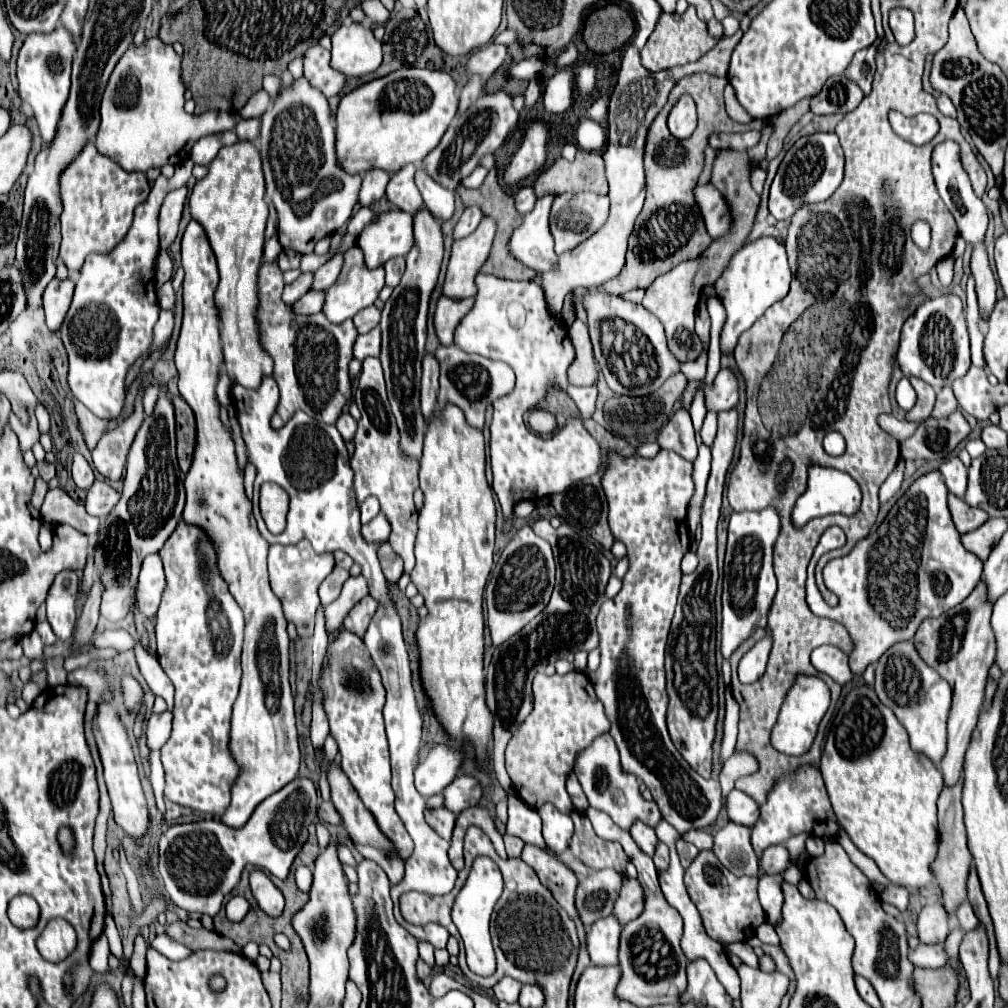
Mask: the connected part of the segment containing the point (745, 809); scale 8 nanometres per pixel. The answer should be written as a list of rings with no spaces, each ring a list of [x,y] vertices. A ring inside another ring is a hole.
[[[732,790],[726,798],[726,814],[734,824],[754,826],[754,822],[758,820],[758,804],[740,790]]]

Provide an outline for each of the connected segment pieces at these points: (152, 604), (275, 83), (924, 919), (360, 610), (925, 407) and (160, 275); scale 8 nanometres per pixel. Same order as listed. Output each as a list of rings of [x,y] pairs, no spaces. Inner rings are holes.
[[[159,554],[148,555],[142,563],[140,582],[136,588],[136,600],[142,616],[156,616],[160,606],[160,590],[164,590],[165,586],[166,579]]]
[[[267,75],[263,79],[263,89],[270,95],[272,101],[276,98],[281,90],[281,81],[274,75]]]
[[[930,902],[922,908],[916,922],[918,938],[922,944],[942,944],[950,932],[948,914],[940,902]]]
[[[358,602],[344,618],[344,628],[358,634],[358,636],[364,636],[366,632],[366,626],[370,624],[370,618],[374,616],[378,608],[378,602]]]
[[[908,378],[908,380],[910,380],[912,388],[914,388],[916,394],[918,394],[918,402],[916,402],[916,406],[908,412],[908,418],[914,420],[914,422],[916,422],[916,420],[924,420],[924,418],[928,418],[928,416],[932,414],[936,392],[934,392],[934,388],[930,388],[928,384],[924,384],[924,382],[918,380],[918,378]]]
[[[160,252],[160,264],[158,264],[158,270],[156,270],[156,290],[160,290],[160,286],[164,282],[168,282],[172,278],[172,262],[170,262],[170,256],[168,252]]]

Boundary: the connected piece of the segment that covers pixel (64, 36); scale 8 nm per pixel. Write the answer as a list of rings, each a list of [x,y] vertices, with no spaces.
[[[58,26],[50,34],[30,34],[24,40],[18,56],[18,92],[22,102],[30,104],[34,118],[38,118],[40,136],[44,146],[48,146],[58,130],[64,104],[70,94],[70,64],[76,46],[64,26]]]

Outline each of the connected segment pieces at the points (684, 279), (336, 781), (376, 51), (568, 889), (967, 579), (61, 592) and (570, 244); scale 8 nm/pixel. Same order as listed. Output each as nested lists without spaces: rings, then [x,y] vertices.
[[[726,232],[726,236],[712,240],[712,268],[708,268],[708,264],[700,264],[700,260],[690,260],[690,262],[682,262],[678,266],[674,266],[670,272],[658,276],[650,288],[646,290],[646,296],[642,300],[642,306],[646,310],[650,310],[654,316],[658,316],[658,320],[664,324],[666,330],[666,338],[668,338],[668,346],[672,350],[672,354],[686,362],[686,360],[696,360],[704,346],[702,340],[698,338],[698,334],[694,332],[694,316],[696,316],[696,304],[700,300],[700,292],[706,284],[712,284],[724,270],[726,262],[730,260],[732,252],[740,248],[740,240],[734,238],[734,234]]]
[[[332,764],[330,770],[328,770],[328,782],[330,782],[330,788],[332,788],[332,804],[336,808],[336,812],[340,814],[342,818],[342,824],[348,832],[348,836],[352,838],[354,842],[354,848],[366,858],[366,860],[372,860],[376,862],[390,878],[392,884],[398,884],[404,876],[404,860],[398,856],[396,852],[396,846],[382,834],[382,830],[378,830],[378,824],[374,822],[374,816],[366,810],[366,806],[362,804],[362,800],[358,798],[356,790],[350,786],[346,774],[340,770],[340,766]]]
[[[342,24],[332,34],[330,66],[348,76],[364,76],[382,64],[382,44],[362,24]]]
[[[526,844],[522,850],[522,860],[538,874],[540,882],[554,894],[556,902],[570,914],[576,916],[576,924],[580,924],[578,914],[574,912],[574,894],[576,894],[576,886],[578,880],[574,876],[572,870],[568,870],[548,848],[536,848]]]
[[[938,470],[920,476],[890,508],[878,530],[858,540],[850,554],[834,558],[822,570],[826,588],[838,596],[838,606],[826,610],[826,616],[848,630],[854,642],[854,650],[848,654],[850,670],[854,674],[864,672],[868,686],[874,684],[870,662],[878,662],[892,644],[912,640],[924,618],[940,616],[958,606],[978,586],[982,564],[962,548],[946,496],[948,490]]]
[[[62,570],[48,592],[46,598],[46,618],[60,640],[70,640],[76,622],[76,594],[78,594],[78,574],[74,570]]]
[[[580,192],[580,194],[558,194],[552,202],[550,210],[550,232],[554,236],[554,248],[556,254],[568,252],[586,238],[590,238],[608,218],[610,202],[608,196],[600,196],[594,192]]]

